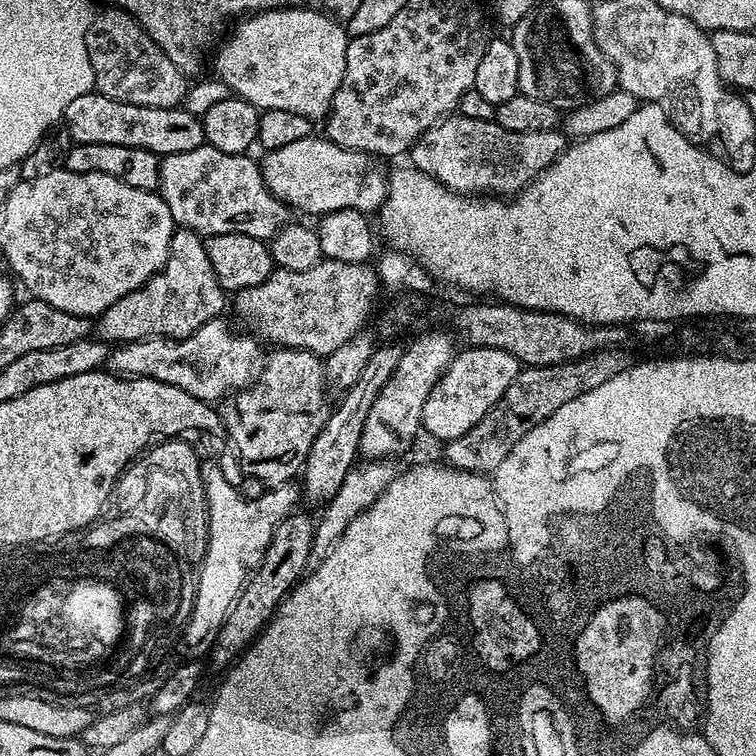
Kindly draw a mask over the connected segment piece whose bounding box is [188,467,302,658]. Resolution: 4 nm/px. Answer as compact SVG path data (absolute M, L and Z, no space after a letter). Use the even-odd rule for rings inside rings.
M223 467L208 468L208 480L212 480L212 484L208 484L208 496L212 496L212 549L201 580L195 620L188 631L189 657L192 658L211 653L222 622L226 622L234 602L262 562L274 530L292 515L297 507L296 499L302 496L301 489L289 482L277 484L271 490L265 490L260 498L250 500L242 495L235 483L228 481L226 472Z

